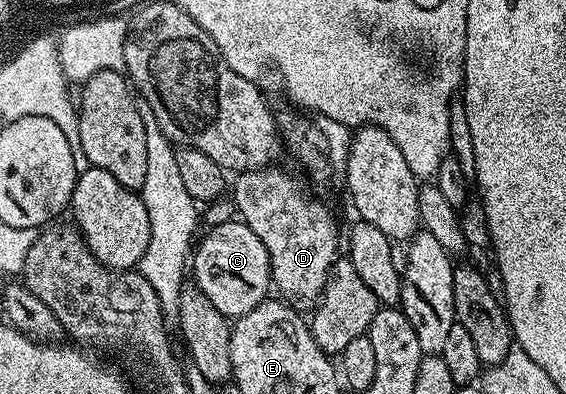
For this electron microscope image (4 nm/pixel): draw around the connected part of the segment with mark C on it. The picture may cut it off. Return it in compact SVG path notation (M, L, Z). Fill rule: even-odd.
M232 219L220 225L213 225L206 231L208 233L204 235L203 242L201 242L201 237L193 249L194 284L198 285L199 290L207 296L209 303L213 303L213 307L217 307L217 311L221 311L221 315L225 315L228 319L234 319L253 311L253 307L268 300L270 293L267 292L272 292L273 289L271 260L269 251L265 251L265 243L261 243L261 239L257 239L257 235L253 235L251 228L242 219Z

